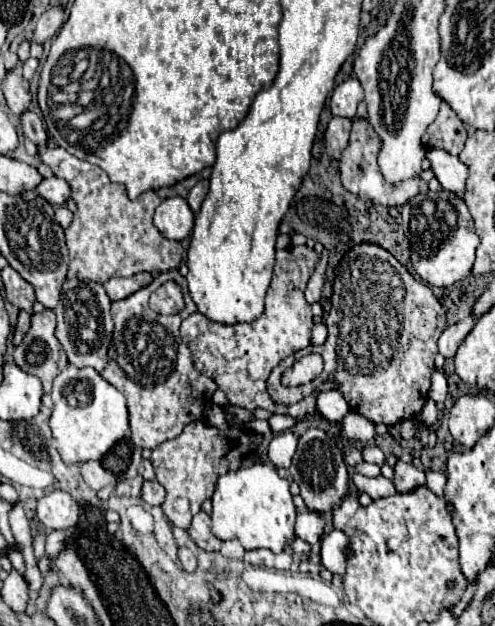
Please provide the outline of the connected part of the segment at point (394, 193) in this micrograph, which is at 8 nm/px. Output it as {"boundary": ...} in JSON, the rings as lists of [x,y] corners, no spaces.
{"boundary":[[[355,118],[349,144],[339,158],[339,172],[341,172],[341,182],[343,182],[345,190],[349,190],[351,194],[355,194],[359,198],[365,198],[365,200],[371,200],[371,202],[383,204],[383,206],[403,206],[417,194],[427,192],[427,186],[405,186],[405,182],[401,182],[401,186],[385,184],[385,180],[379,172],[379,166],[377,166],[379,148],[381,148],[381,140],[375,134],[375,130],[369,126],[369,122]]]}

